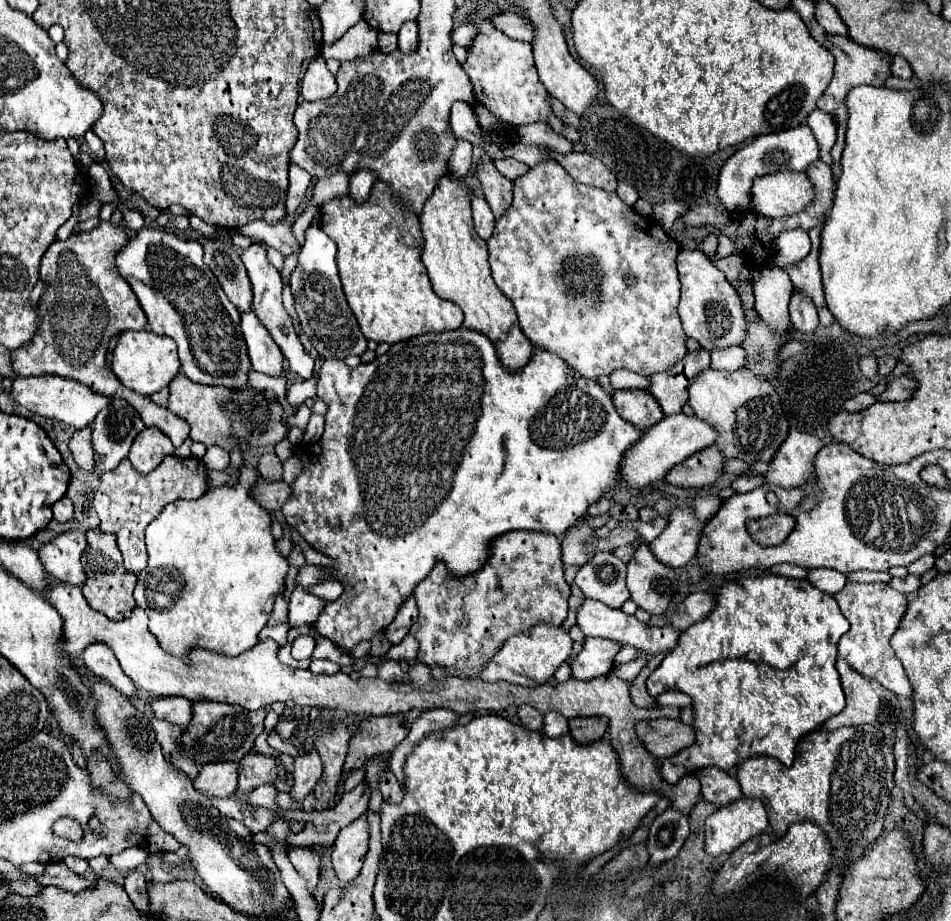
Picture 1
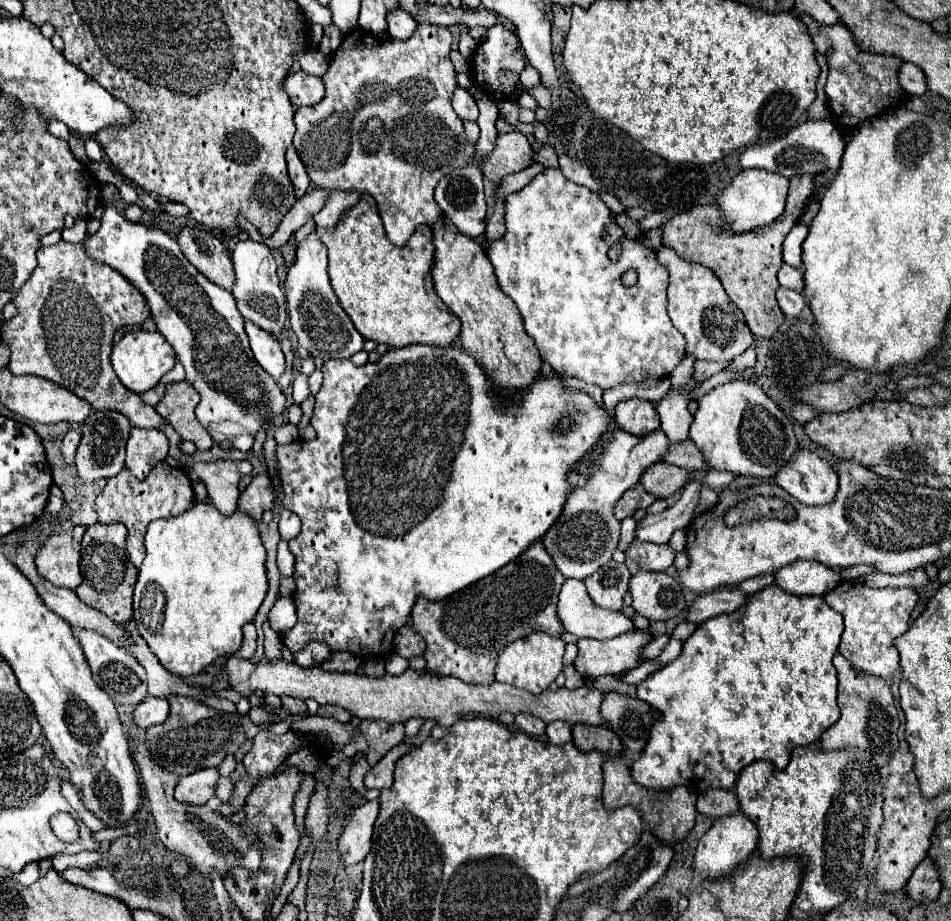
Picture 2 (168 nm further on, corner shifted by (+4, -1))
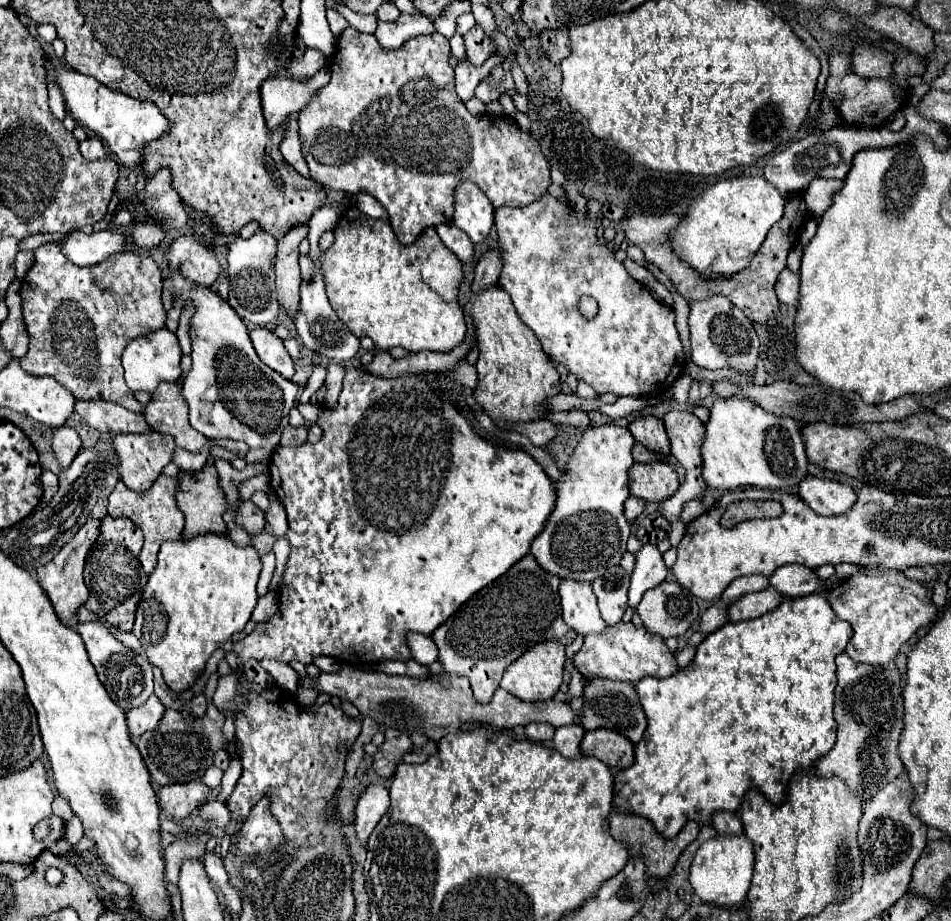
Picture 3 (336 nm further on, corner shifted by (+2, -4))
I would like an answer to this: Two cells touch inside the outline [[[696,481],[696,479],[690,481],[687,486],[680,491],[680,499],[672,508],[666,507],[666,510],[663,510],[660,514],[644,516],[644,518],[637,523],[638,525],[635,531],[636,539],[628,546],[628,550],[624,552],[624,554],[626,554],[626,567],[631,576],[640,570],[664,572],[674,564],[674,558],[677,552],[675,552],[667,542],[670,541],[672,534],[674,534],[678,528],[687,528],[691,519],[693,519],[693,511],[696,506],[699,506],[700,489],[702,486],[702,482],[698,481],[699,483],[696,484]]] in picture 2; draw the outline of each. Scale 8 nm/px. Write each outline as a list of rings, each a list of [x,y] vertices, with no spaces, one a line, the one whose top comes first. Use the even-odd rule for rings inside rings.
[[[696,479],[683,488],[680,499],[672,508],[666,507],[660,514],[647,515],[636,526],[635,536],[641,542],[666,544],[678,528],[687,528],[693,519],[693,511],[700,502],[702,482]]]
[[[635,539],[624,554],[626,554],[626,567],[633,576],[640,570],[664,572],[674,564],[677,552],[667,543],[653,544]]]

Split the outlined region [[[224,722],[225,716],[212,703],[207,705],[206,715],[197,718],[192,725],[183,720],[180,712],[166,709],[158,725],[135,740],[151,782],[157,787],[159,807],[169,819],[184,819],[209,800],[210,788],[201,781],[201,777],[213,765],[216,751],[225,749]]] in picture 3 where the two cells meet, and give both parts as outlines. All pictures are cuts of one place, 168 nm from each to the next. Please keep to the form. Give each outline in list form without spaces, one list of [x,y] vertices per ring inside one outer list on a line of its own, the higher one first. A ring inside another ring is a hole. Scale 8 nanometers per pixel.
[[[212,703],[207,705],[206,715],[197,718],[192,725],[183,720],[180,712],[166,709],[158,725],[135,740],[152,784],[159,787],[201,780],[206,769],[213,765],[216,751],[225,749],[225,737],[222,735],[224,722],[225,716]]]
[[[201,780],[159,786],[157,800],[162,812],[171,820],[181,820],[199,810],[209,800],[210,788]]]

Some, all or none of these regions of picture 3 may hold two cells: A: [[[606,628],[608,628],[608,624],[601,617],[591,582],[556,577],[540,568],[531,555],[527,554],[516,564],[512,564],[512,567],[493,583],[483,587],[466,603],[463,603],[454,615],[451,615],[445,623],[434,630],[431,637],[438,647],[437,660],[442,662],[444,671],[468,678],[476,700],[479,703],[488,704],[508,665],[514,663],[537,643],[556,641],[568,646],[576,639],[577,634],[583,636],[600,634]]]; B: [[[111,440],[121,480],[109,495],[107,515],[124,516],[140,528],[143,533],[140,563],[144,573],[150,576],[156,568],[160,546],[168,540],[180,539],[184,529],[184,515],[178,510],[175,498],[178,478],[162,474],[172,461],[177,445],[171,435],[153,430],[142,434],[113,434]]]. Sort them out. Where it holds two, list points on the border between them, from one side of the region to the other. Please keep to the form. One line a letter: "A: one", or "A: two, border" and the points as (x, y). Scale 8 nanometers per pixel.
A: two, border (561, 579), (557, 587), (561, 617), (565, 624), (576, 634)
B: two, border (161, 474), (147, 489), (142, 491), (134, 491), (120, 480)

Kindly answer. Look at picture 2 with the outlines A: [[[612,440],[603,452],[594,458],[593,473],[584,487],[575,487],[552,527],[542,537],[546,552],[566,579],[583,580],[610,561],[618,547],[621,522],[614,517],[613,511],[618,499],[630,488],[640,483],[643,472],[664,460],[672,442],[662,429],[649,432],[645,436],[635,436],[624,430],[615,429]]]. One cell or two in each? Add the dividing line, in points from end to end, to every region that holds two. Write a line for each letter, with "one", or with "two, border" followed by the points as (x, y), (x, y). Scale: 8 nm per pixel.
A: one

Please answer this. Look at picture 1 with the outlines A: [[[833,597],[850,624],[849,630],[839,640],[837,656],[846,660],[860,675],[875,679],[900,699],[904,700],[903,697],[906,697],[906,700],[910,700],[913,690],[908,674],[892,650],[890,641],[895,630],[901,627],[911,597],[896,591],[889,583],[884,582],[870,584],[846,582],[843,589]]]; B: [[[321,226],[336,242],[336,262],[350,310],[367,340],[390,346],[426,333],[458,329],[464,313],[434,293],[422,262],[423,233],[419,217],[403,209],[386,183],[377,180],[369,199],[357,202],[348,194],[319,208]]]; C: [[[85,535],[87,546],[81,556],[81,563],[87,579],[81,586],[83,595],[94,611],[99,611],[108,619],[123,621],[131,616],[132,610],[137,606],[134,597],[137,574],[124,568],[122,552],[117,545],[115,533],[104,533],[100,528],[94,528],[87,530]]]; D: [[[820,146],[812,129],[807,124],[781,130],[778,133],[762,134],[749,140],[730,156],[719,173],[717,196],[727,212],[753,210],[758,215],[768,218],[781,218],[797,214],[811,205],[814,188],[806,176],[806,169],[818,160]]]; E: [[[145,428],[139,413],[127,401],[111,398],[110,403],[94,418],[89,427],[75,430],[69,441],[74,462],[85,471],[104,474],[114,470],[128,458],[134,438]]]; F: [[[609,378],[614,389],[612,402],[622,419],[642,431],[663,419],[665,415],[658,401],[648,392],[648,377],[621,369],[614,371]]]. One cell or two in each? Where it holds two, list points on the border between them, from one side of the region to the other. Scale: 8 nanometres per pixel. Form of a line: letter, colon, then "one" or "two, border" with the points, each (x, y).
A: one
B: one
C: one
D: two, border (805, 172), (780, 170), (759, 176), (750, 187), (751, 209)
E: two, border (89, 426), (94, 454), (94, 469)
F: two, border (614, 390), (623, 388), (647, 390)

